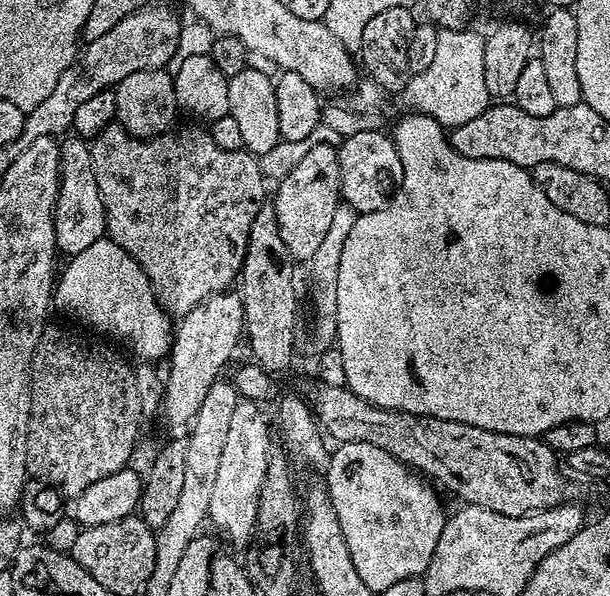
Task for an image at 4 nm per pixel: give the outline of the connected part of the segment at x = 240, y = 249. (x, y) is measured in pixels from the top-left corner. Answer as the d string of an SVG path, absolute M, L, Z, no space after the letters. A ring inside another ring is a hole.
M114 122L107 125L105 129L97 136L92 137L89 153L91 162L95 166L95 182L99 182L99 194L103 198L105 207L105 230L108 239L118 244L139 266L147 278L153 283L153 293L157 296L157 301L161 303L162 308L169 313L170 317L180 318L187 315L191 310L220 292L228 292L234 287L235 281L241 275L241 263L245 260L245 251L249 241L249 231L251 222L255 222L255 214L259 214L261 208L266 207L267 192L265 196L265 176L261 173L258 157L252 152L235 150L223 150L218 146L212 135L201 128L180 128L174 127L172 130L152 138L142 138L132 136L126 128Z

